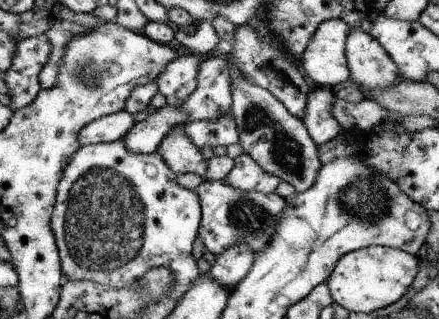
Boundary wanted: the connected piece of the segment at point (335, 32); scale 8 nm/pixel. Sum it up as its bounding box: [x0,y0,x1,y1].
[299,20,350,88]

